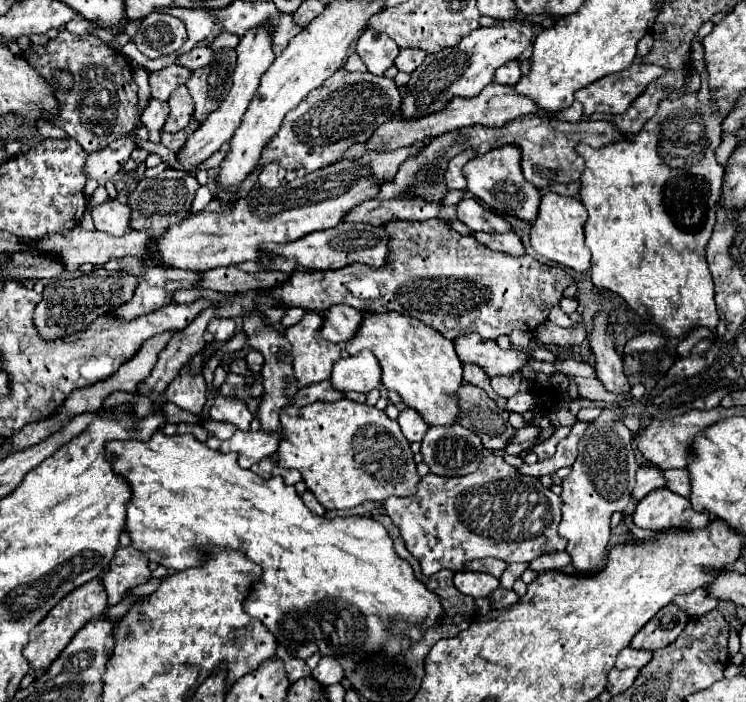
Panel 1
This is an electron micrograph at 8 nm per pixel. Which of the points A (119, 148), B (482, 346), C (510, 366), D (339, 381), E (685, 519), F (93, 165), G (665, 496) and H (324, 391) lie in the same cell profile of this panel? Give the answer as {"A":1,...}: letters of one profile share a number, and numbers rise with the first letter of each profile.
{"A":1,"B":2,"C":2,"D":3,"E":4,"F":1,"G":4,"H":5}

